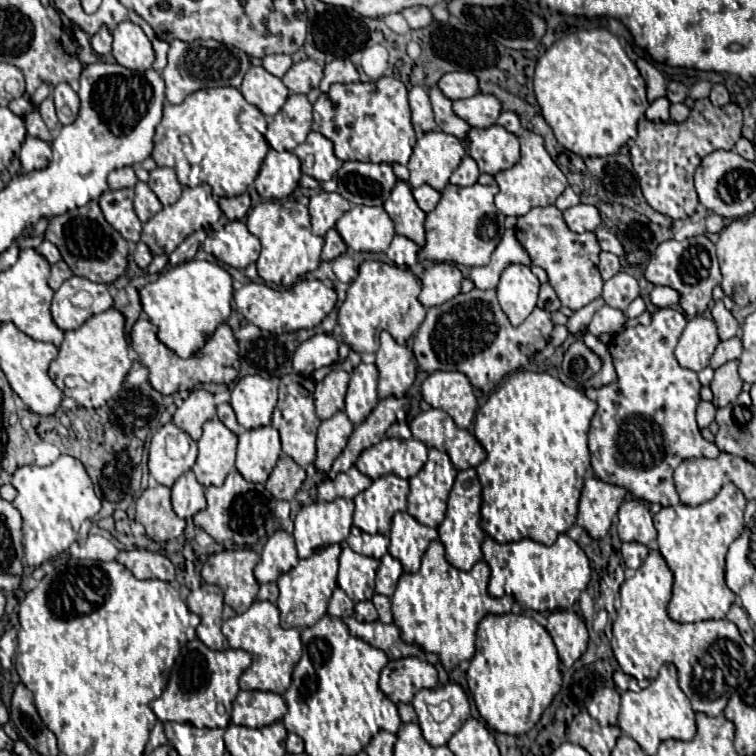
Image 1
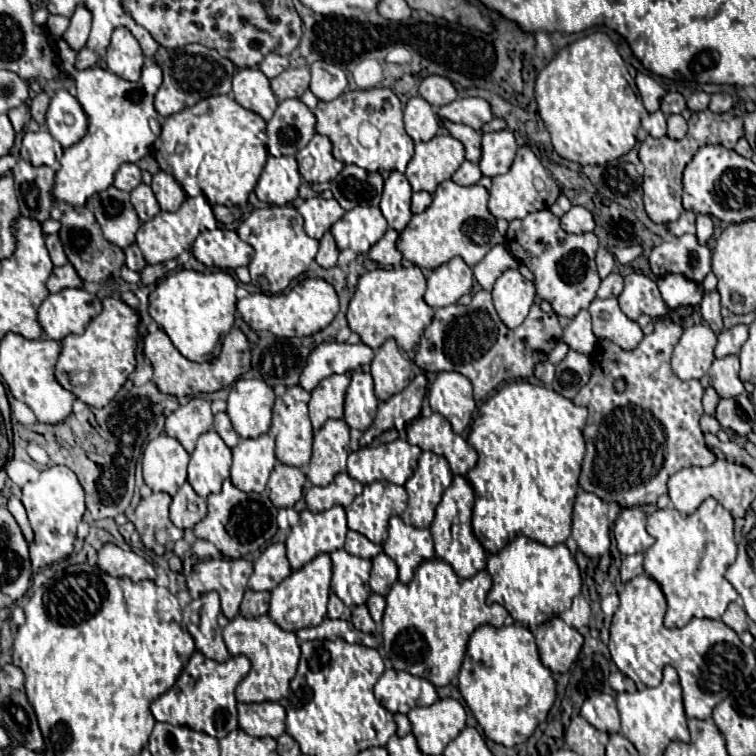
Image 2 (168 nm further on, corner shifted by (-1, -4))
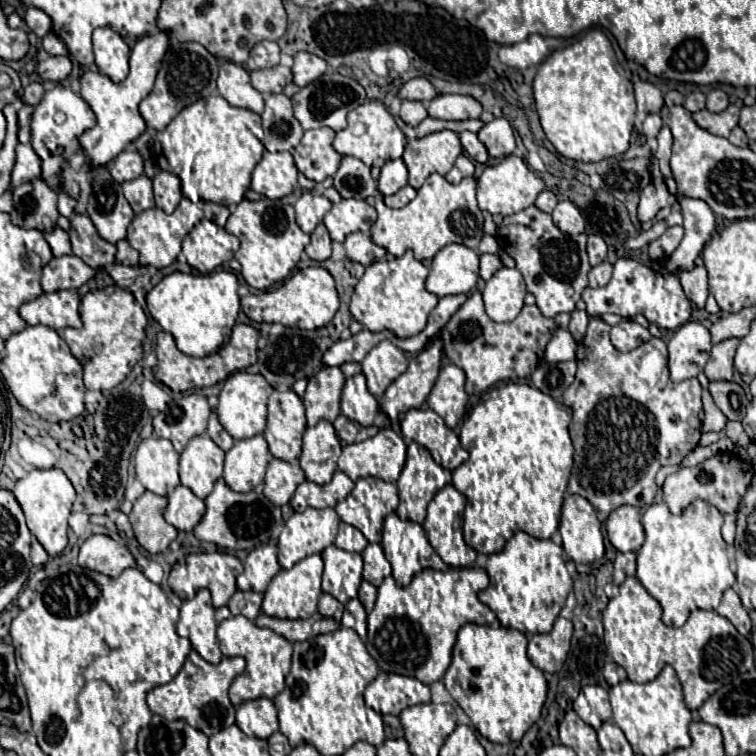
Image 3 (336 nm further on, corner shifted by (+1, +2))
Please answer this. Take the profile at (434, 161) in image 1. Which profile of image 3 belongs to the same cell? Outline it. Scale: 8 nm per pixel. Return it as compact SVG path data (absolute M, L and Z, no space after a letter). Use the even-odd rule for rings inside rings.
M437 131L423 139L411 139L403 153L409 185L419 189L431 173L445 175L461 153L459 135L453 131Z

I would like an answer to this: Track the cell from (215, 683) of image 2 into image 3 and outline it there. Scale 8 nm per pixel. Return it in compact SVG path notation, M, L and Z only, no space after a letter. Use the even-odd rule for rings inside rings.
M191 651L185 659L185 665L177 673L177 677L167 683L159 685L149 691L147 705L153 713L165 717L165 719L183 719L191 727L203 731L205 735L215 735L221 729L235 723L235 705L229 701L229 687L237 675L245 671L245 659L243 657L223 657L221 663L213 665L205 661L197 651Z

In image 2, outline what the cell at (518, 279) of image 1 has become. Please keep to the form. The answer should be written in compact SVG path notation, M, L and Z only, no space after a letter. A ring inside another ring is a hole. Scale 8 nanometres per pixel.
M507 269L497 279L491 295L499 319L507 327L515 329L525 321L531 305L535 303L535 285L517 269Z

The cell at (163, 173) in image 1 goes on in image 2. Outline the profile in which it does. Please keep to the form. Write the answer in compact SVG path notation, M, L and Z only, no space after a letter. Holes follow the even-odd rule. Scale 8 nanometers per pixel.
M157 171L153 175L153 183L151 189L159 201L161 211L177 211L183 203L183 199L187 197L183 187L175 181L173 175L165 173L165 171Z

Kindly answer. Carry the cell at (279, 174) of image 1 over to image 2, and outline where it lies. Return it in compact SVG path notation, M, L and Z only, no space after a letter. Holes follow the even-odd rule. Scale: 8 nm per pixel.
M269 157L255 185L259 201L269 205L287 205L297 197L301 175L295 157Z

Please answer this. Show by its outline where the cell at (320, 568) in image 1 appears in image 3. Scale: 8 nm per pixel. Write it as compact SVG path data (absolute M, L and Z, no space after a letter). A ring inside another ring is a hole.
M309 555L301 559L293 569L281 569L269 583L261 611L277 619L309 619L317 611L317 601L321 597L321 575L323 559L319 555Z

